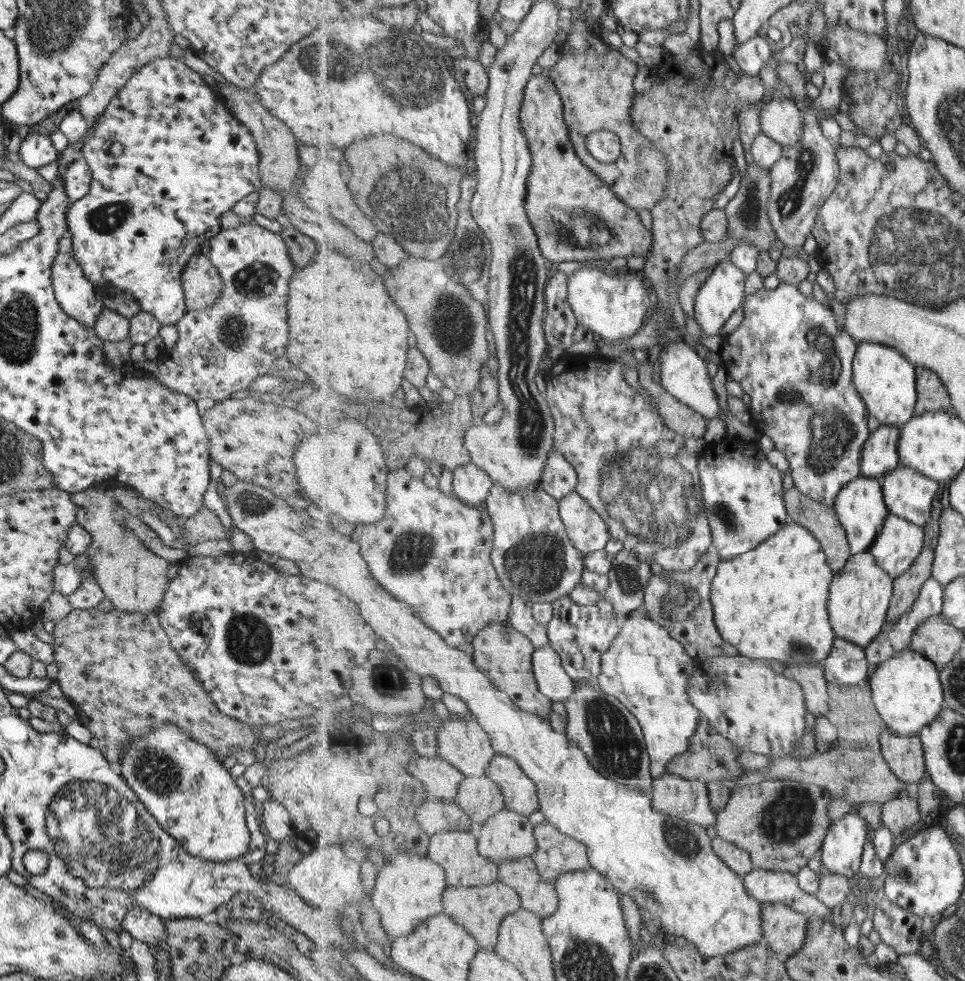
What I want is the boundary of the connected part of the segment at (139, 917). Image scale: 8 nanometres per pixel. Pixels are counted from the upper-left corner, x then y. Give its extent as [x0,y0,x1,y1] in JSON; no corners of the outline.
[122,906,166,950]

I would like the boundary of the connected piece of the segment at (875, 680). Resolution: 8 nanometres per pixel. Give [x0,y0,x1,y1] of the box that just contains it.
[868,646,946,737]

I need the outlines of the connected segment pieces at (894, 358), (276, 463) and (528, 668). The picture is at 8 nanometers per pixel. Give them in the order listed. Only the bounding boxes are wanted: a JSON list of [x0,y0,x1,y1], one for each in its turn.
[[854,342,918,426],[200,397,315,511],[472,621,553,720]]

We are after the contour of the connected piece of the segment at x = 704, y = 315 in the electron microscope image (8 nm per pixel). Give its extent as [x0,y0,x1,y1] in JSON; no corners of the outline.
[695,260,745,335]

